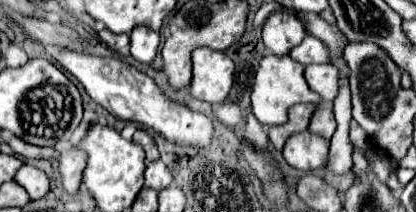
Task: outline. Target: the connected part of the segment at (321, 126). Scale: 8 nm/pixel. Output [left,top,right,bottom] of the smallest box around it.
[308,106,336,140]

